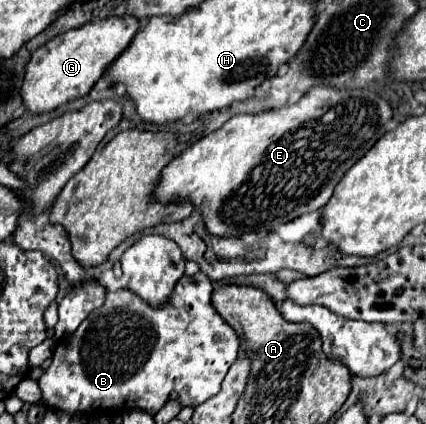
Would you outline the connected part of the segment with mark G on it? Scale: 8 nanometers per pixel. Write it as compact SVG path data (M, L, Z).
M136 17L96 19L78 29L60 33L46 45L36 49L32 53L24 85L20 89L26 111L44 113L72 99L84 97L94 87L94 83L106 73L106 69L114 63L114 59L122 53L122 49L130 45L138 29L140 21L136 21Z

